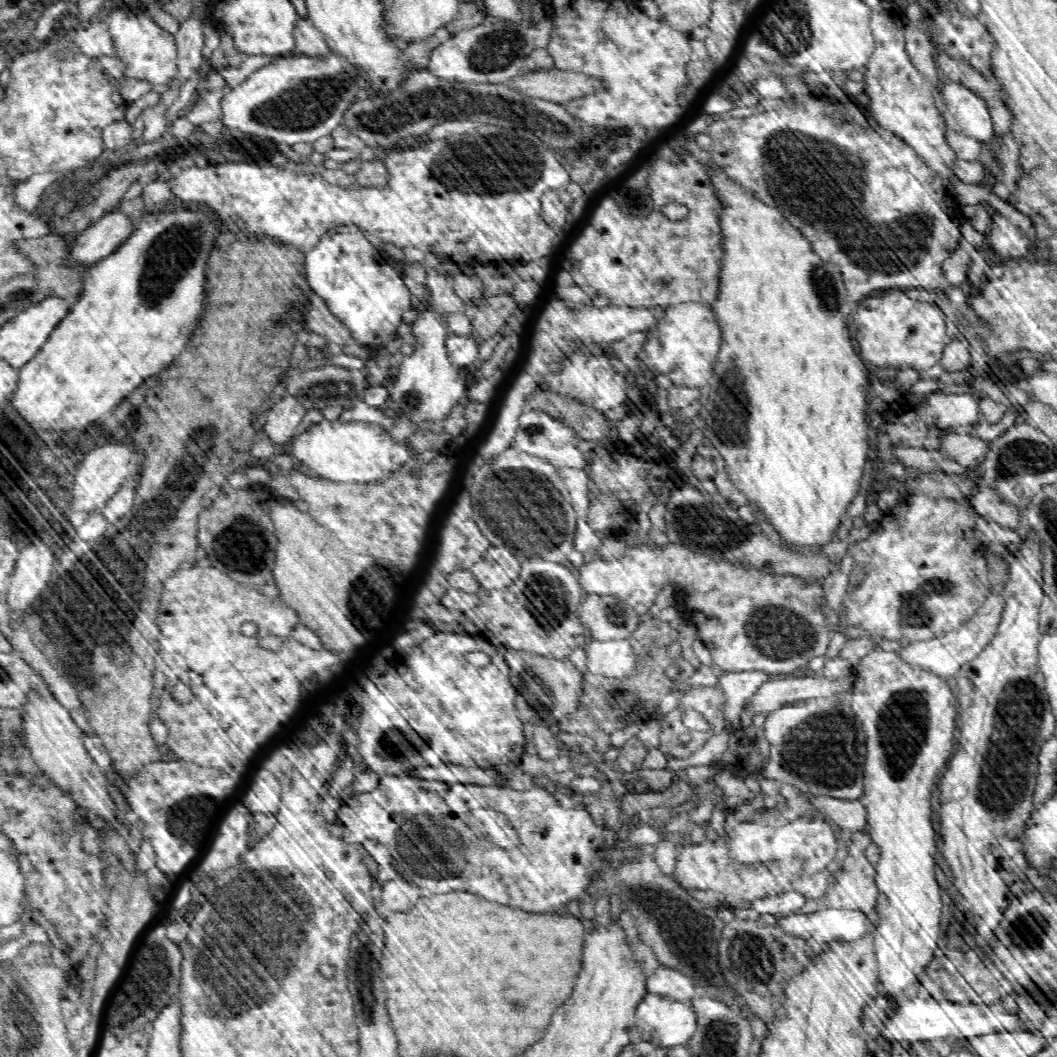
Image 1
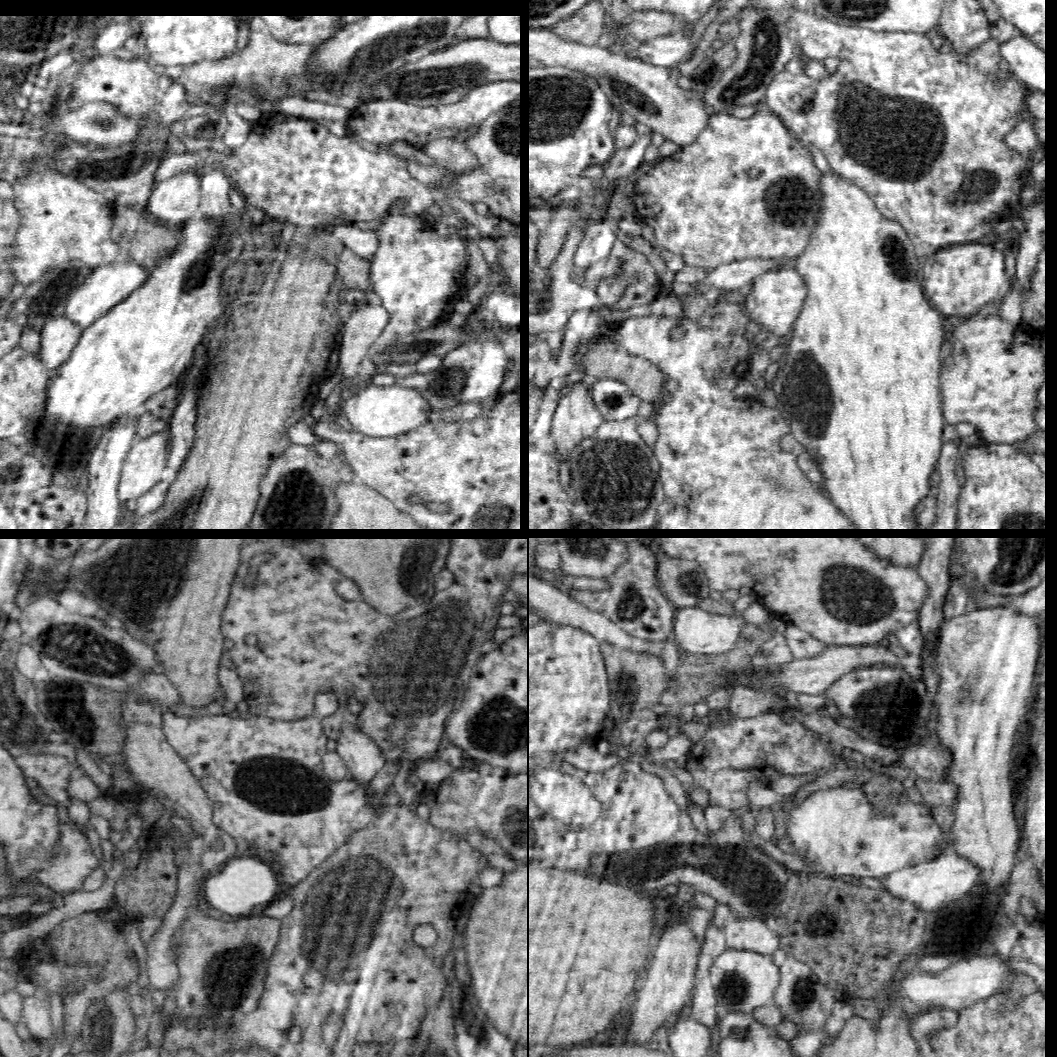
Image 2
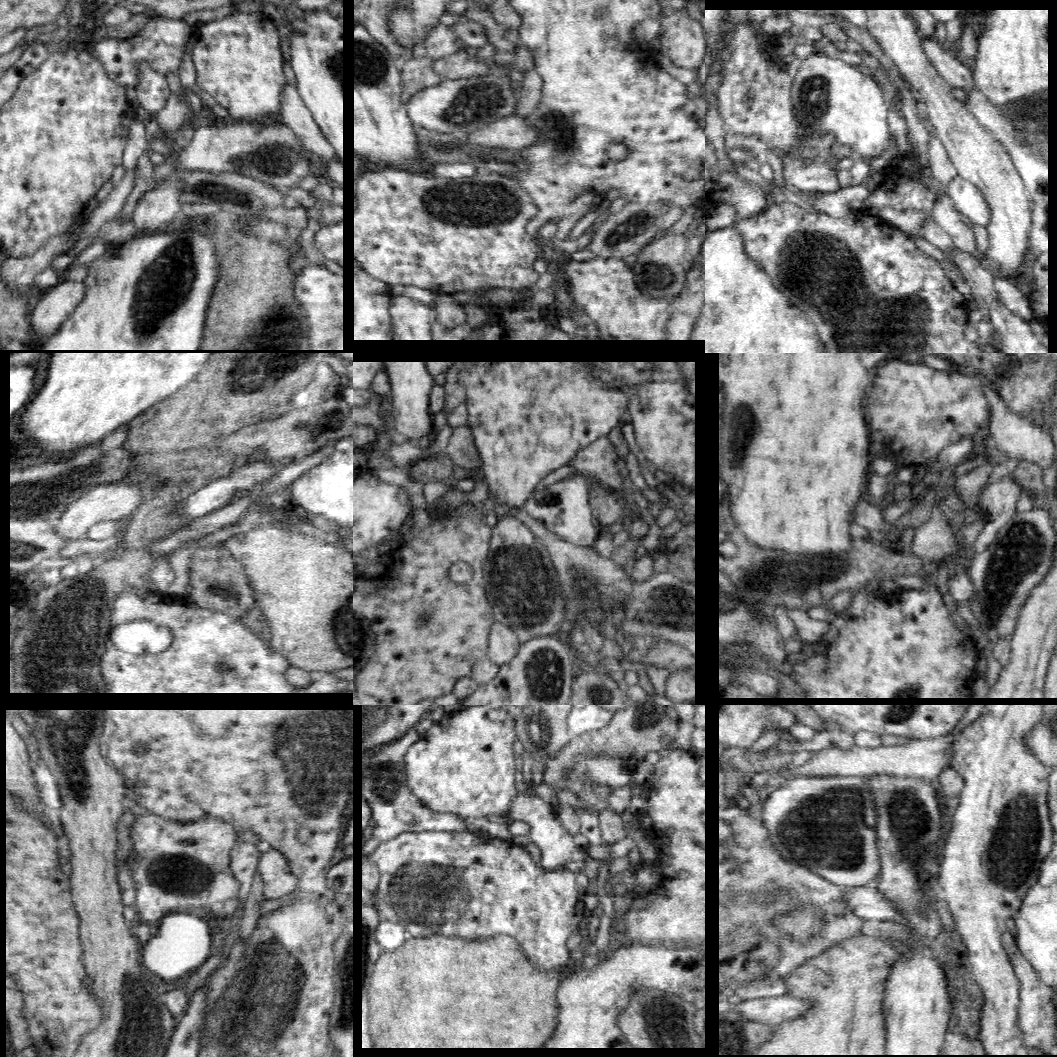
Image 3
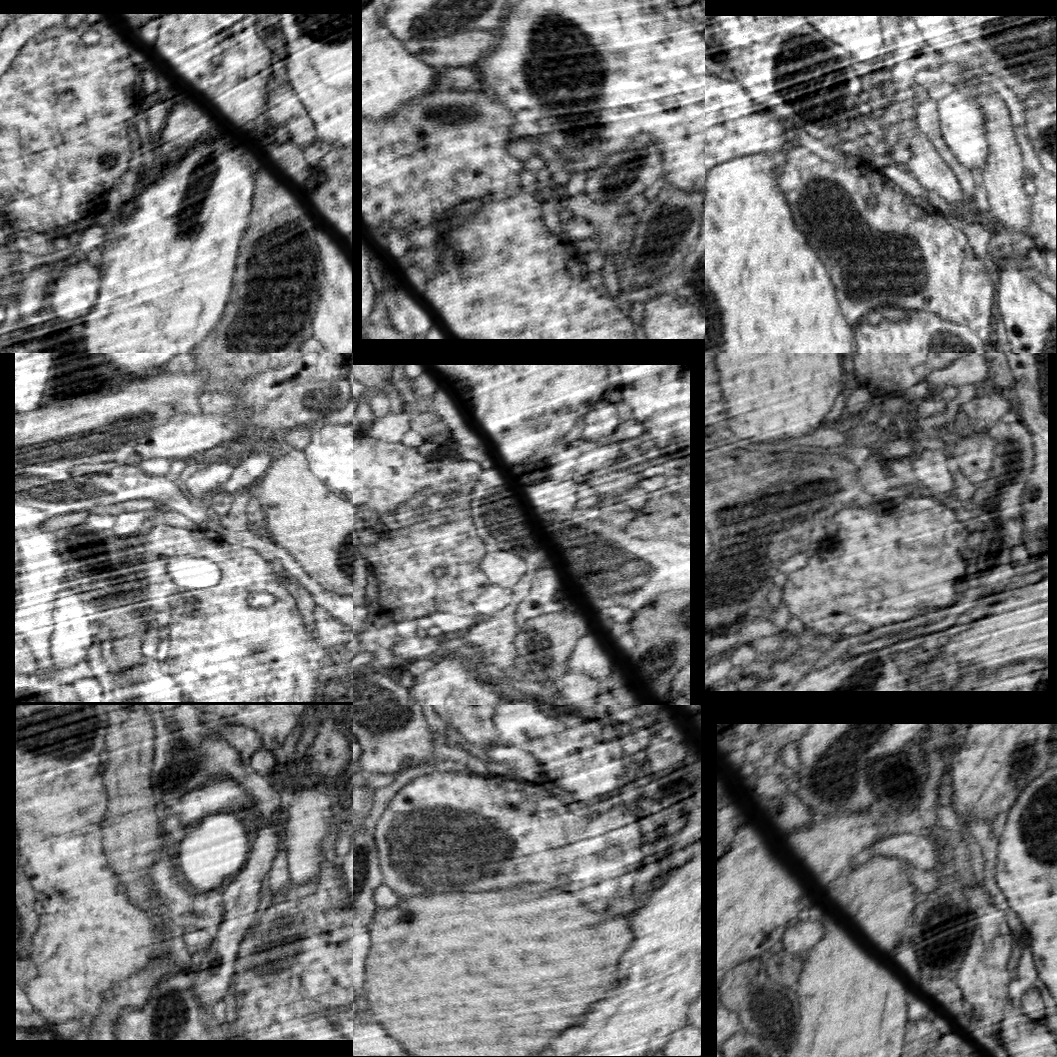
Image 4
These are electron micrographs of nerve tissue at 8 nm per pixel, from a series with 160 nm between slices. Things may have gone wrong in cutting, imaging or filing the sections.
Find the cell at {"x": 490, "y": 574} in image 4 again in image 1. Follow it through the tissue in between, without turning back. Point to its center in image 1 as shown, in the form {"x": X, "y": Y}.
{"x": 500, "y": 568}

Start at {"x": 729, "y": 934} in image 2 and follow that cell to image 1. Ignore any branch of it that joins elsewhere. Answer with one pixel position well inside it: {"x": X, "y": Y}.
{"x": 667, "y": 981}

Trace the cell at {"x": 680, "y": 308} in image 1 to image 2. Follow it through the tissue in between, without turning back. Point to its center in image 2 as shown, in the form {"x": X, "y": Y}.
{"x": 778, "y": 296}

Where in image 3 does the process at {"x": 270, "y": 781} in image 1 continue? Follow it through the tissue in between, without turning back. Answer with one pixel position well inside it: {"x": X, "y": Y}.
{"x": 280, "y": 884}

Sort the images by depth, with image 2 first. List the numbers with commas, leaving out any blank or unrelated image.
2, 1, 3, 4

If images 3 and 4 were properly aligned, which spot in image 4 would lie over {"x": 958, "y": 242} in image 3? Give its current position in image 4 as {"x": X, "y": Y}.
{"x": 950, "y": 169}

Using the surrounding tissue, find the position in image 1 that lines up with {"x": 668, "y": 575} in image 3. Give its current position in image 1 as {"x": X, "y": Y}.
{"x": 691, "y": 500}

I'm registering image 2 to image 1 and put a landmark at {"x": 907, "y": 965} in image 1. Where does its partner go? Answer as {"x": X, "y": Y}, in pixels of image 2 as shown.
{"x": 984, "y": 927}

